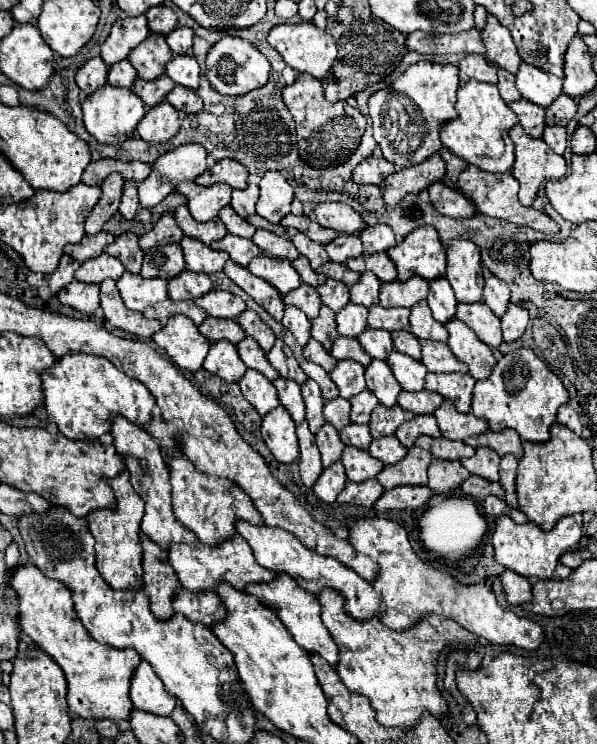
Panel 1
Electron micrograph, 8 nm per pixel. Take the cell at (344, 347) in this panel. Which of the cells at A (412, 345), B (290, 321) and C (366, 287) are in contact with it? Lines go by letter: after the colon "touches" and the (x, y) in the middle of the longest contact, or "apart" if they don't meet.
A: apart
B: apart
C: apart

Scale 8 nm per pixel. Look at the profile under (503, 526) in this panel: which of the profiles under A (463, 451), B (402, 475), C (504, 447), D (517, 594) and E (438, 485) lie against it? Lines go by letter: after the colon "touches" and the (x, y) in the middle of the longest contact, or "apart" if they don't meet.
A: apart
B: apart
C: apart
D: touches (518, 574)
E: apart

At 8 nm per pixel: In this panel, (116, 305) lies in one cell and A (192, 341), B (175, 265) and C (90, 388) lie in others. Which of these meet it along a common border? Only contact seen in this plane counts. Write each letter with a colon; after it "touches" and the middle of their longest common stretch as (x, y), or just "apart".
A: touches (157, 331)
B: apart
C: apart

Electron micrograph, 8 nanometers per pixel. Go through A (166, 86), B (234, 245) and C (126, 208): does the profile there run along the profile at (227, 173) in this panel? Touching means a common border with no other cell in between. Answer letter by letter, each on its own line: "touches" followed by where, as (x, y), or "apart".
A: apart
B: apart
C: apart

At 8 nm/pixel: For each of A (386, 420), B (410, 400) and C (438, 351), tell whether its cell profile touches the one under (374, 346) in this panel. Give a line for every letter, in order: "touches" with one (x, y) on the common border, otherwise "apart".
A: apart
B: apart
C: apart

